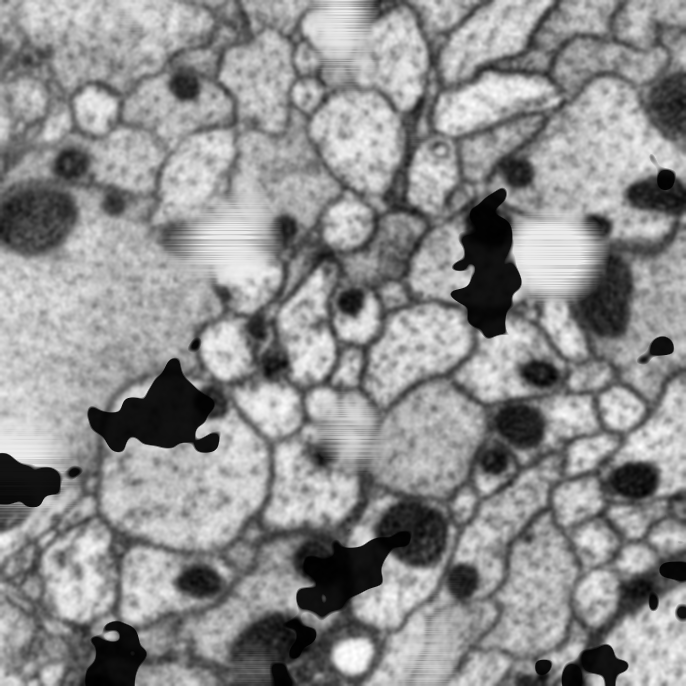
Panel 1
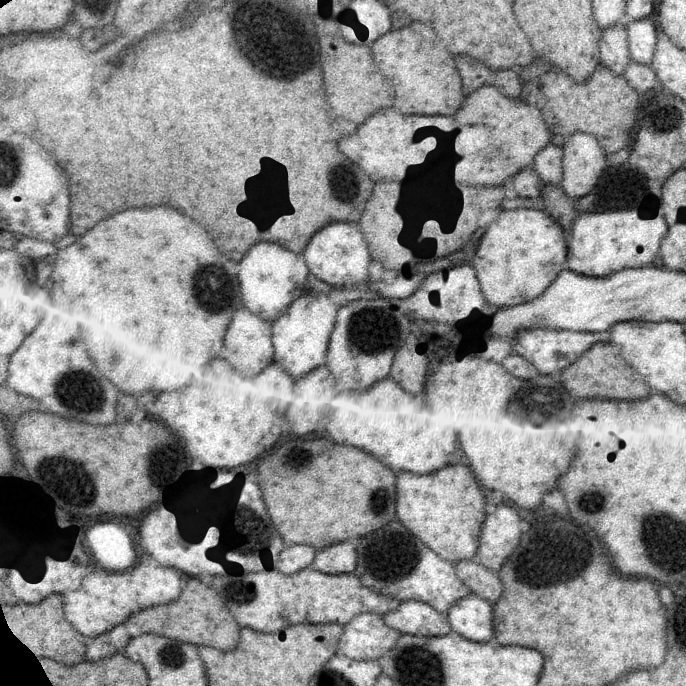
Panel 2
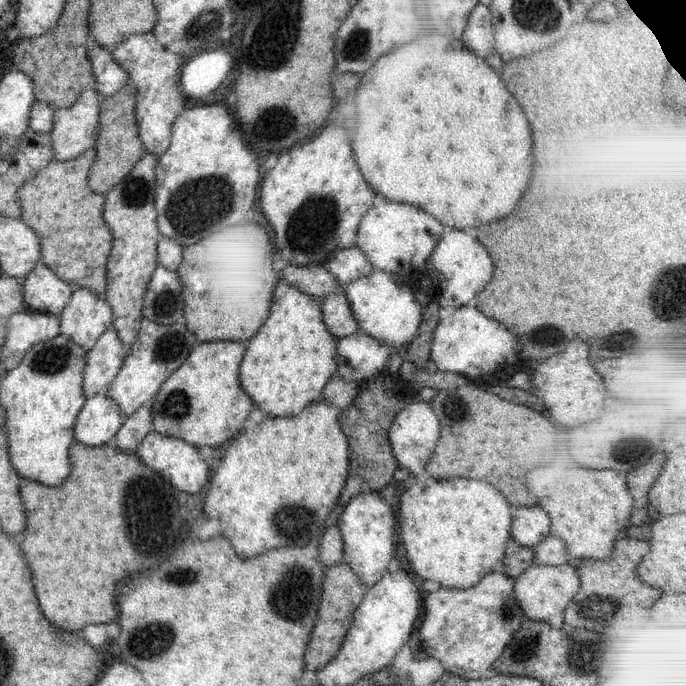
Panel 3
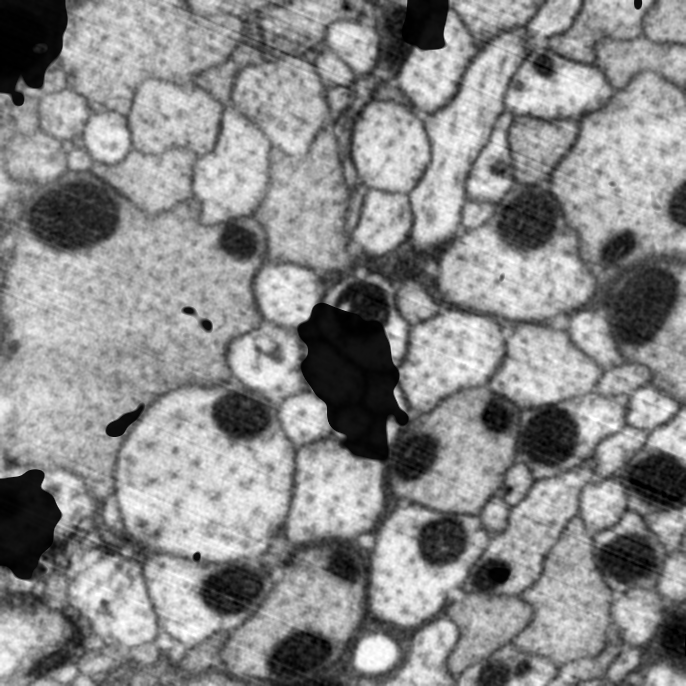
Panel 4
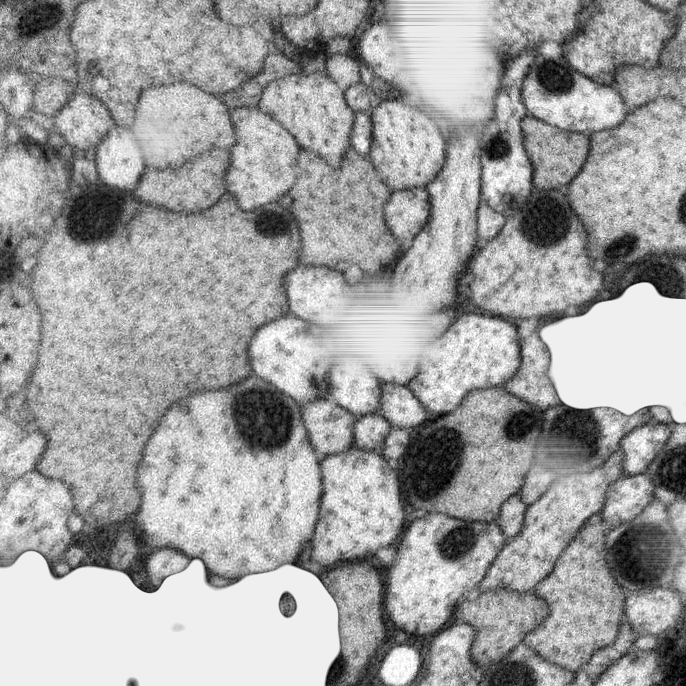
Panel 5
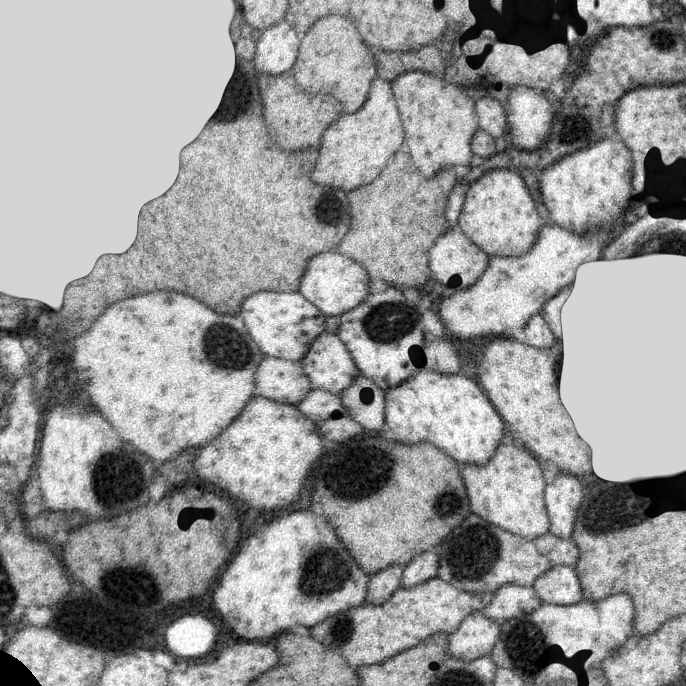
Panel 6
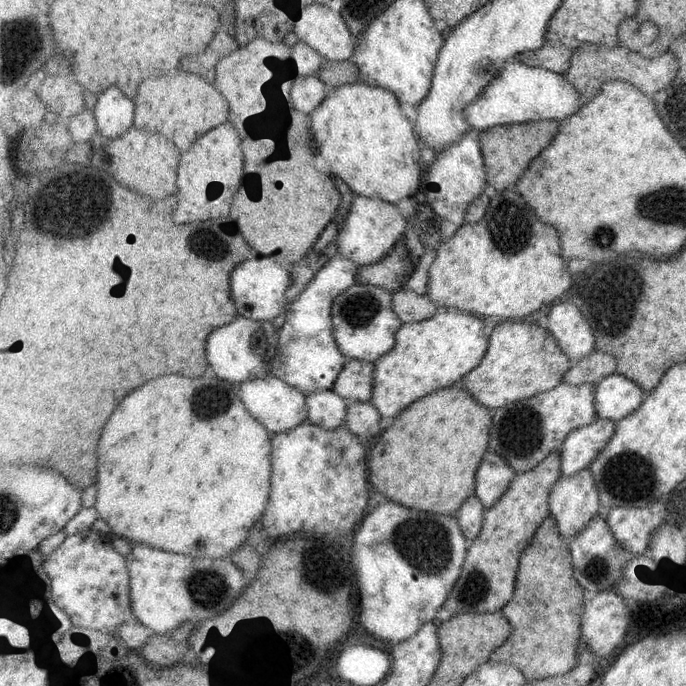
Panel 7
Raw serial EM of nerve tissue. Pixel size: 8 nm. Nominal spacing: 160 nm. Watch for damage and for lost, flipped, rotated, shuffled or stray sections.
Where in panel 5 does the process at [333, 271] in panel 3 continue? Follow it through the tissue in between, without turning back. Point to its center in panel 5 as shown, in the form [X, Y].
[371, 431]

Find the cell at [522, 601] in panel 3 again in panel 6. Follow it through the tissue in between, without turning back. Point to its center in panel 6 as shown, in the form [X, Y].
[531, 115]

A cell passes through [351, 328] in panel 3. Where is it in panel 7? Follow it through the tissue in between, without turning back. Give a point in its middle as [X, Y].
[356, 384]

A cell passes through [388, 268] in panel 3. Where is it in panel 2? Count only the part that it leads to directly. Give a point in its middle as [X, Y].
[249, 346]

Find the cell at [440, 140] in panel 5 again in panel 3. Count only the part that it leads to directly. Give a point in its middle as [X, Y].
[453, 534]

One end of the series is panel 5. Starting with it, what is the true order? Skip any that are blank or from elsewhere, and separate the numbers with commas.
5, 6, 4, 2, 7, 1, 3

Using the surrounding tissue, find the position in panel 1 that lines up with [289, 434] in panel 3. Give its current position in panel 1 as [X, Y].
[443, 287]

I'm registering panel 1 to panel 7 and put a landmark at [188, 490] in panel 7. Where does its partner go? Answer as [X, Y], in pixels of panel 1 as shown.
[200, 494]

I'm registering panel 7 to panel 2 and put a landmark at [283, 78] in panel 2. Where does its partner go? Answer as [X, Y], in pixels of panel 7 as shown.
[115, 224]

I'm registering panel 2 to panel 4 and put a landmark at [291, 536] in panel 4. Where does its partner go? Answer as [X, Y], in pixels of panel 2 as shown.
[164, 417]

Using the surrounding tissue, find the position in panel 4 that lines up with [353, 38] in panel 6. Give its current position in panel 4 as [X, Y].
[177, 91]

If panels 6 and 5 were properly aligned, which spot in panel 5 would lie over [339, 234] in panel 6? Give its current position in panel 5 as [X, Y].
[284, 239]

